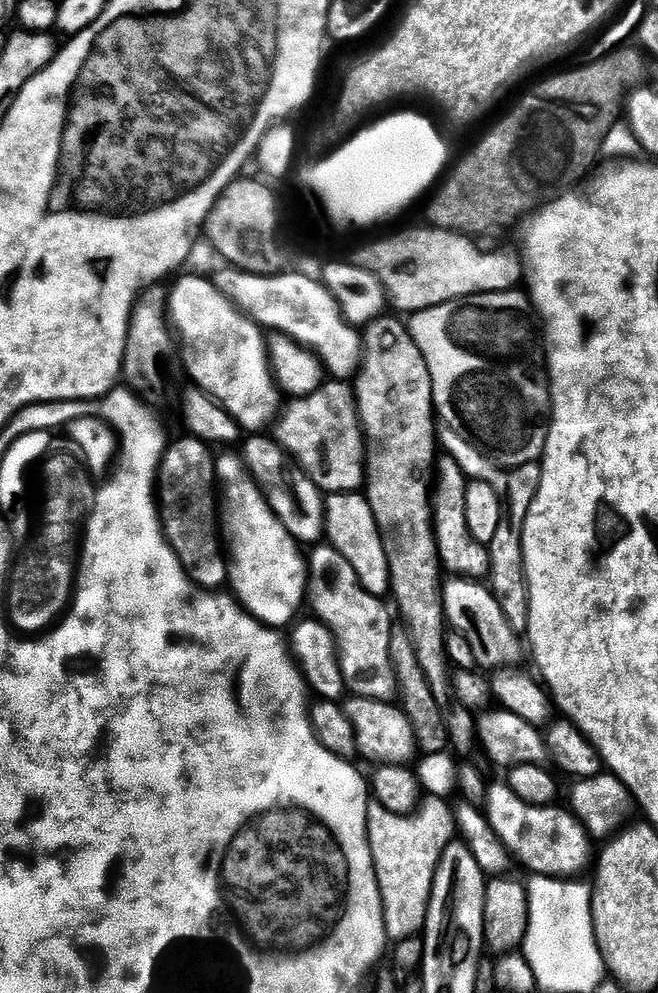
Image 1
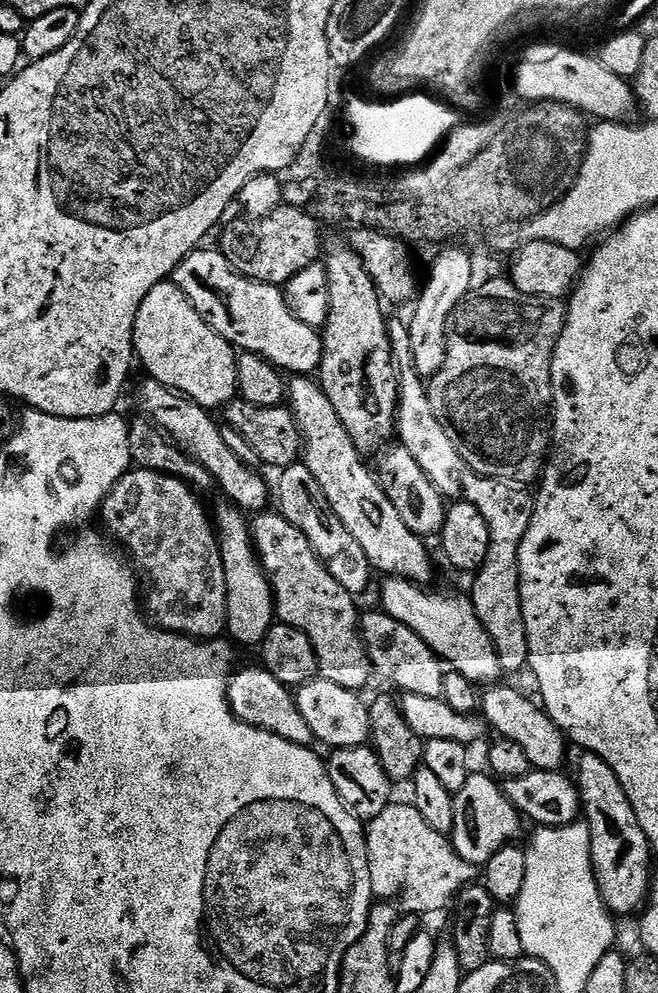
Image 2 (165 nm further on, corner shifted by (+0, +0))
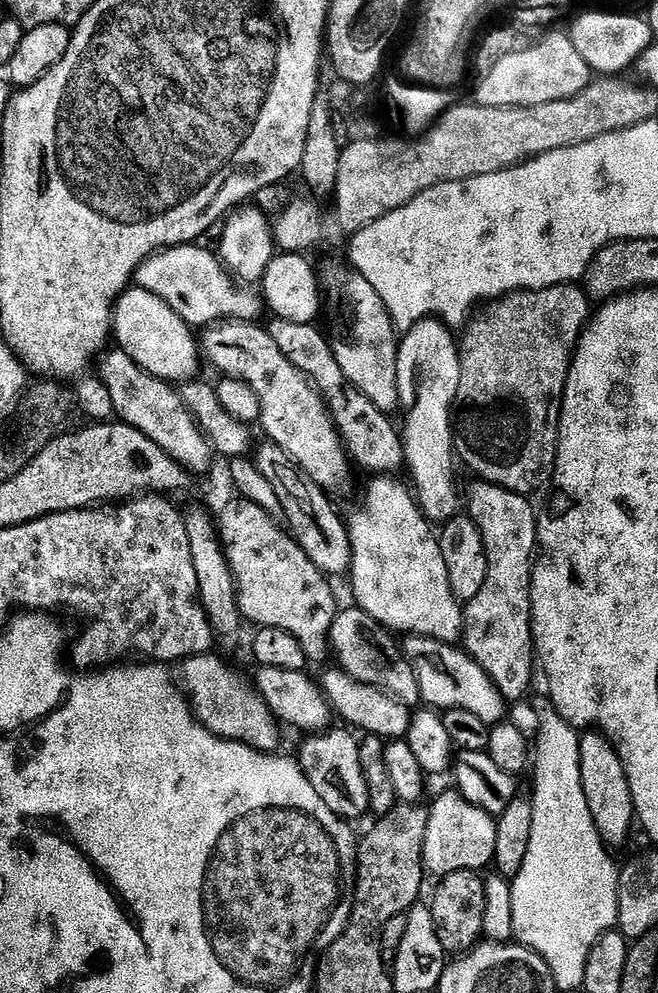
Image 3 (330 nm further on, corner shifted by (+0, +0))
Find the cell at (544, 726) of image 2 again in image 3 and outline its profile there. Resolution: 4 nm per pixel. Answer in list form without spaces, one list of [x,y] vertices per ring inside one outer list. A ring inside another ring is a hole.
[[[408,634],[403,637],[403,655],[414,662],[417,682],[420,684],[420,694],[425,701],[429,700],[436,710],[461,708],[470,710],[482,718],[489,726],[499,724],[505,719],[504,707],[506,701],[497,690],[496,684],[473,662],[471,656],[463,647],[453,646],[442,640],[432,640],[428,636]]]

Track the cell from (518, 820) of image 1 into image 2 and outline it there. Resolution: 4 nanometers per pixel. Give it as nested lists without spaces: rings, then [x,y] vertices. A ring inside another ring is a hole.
[[[469,775],[466,786],[455,793],[452,805],[454,822],[450,841],[466,862],[483,866],[490,862],[490,858],[494,858],[494,854],[498,854],[498,850],[519,841],[516,839],[520,836],[521,812],[508,800],[503,787],[491,775]]]

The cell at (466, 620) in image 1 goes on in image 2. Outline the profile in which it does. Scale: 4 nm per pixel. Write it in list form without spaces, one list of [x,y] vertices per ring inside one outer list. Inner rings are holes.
[[[304,374],[293,380],[296,381],[287,385],[286,392],[302,437],[302,463],[318,478],[318,486],[322,486],[334,514],[338,514],[342,526],[354,534],[358,546],[366,550],[366,558],[377,573],[385,572],[383,575],[388,578],[427,585],[432,576],[432,560],[424,545],[427,543],[402,522],[398,510],[394,510],[394,502],[390,502],[382,490],[377,473],[364,465],[367,464],[365,457],[354,446],[350,434],[346,434],[346,426],[342,426],[338,414],[334,414],[334,406],[330,406],[330,398],[326,398],[319,383]]]

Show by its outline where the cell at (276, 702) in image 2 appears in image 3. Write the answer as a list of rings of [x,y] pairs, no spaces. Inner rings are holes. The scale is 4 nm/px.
[[[216,654],[191,656],[179,665],[180,680],[184,683],[187,703],[201,726],[224,740],[233,740],[257,748],[260,752],[275,753],[280,744],[281,725],[266,706],[259,692],[246,689],[240,680],[216,657]]]

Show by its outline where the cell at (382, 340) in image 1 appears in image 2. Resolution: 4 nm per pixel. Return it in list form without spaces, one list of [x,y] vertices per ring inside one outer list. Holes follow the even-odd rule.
[[[347,243],[336,244],[329,252],[327,249],[322,263],[328,272],[330,306],[328,322],[322,329],[324,357],[318,369],[318,383],[326,398],[330,398],[334,414],[338,414],[342,426],[346,426],[346,434],[350,434],[360,455],[365,458],[371,458],[372,455],[375,457],[393,443],[397,435],[396,413],[400,410],[400,373],[396,357],[392,354],[389,321],[384,320],[385,305],[360,256]]]

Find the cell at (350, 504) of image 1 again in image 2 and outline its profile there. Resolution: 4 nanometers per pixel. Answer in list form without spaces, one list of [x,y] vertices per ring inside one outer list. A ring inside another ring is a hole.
[[[304,463],[291,464],[289,468],[283,469],[279,476],[280,481],[276,484],[276,494],[280,498],[279,515],[287,518],[294,526],[298,526],[302,534],[306,534],[310,546],[319,554],[320,561],[328,567],[330,574],[334,574],[334,578],[353,598],[360,598],[367,590],[372,576],[374,577],[374,569],[366,558],[366,550],[362,550],[362,546],[358,546],[357,540],[354,539],[354,534],[350,534],[350,530],[342,526],[322,486],[318,486],[318,478],[310,474]]]

